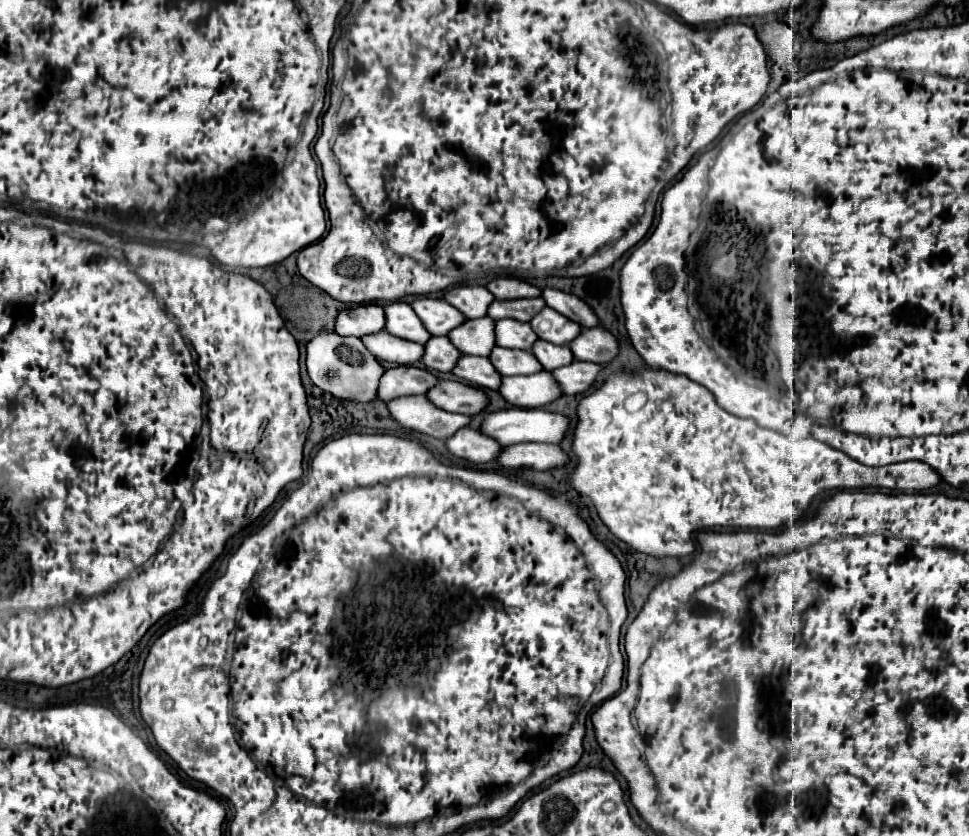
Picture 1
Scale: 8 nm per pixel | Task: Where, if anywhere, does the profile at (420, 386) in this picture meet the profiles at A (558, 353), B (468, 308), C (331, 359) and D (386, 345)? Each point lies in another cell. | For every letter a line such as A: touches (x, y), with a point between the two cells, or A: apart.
A: apart
B: apart
C: touches (378, 383)
D: touches (405, 365)

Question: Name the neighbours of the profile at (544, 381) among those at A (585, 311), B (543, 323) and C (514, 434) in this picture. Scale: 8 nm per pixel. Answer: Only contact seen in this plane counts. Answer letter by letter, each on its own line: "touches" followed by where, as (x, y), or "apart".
A: apart
B: apart
C: touches (526, 407)

